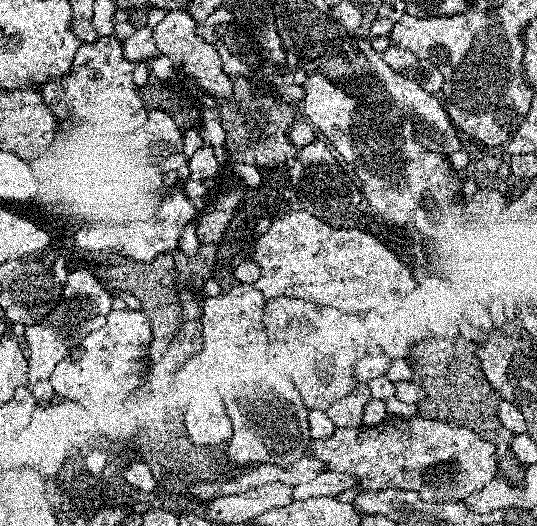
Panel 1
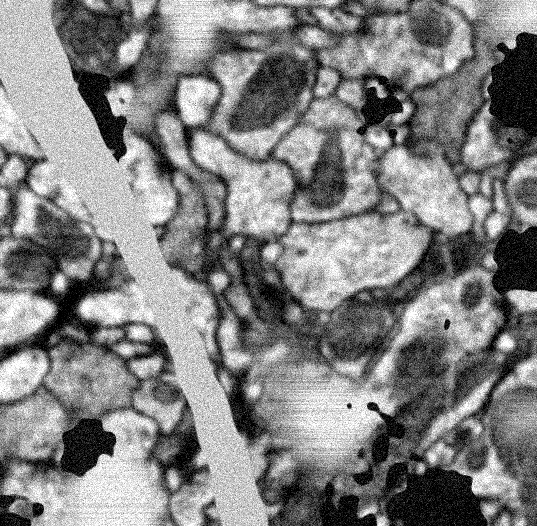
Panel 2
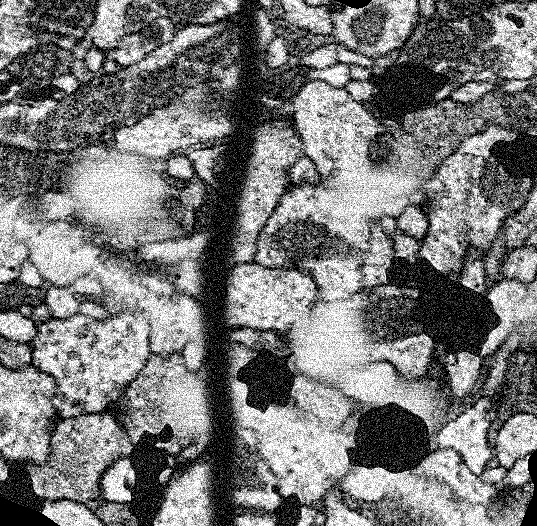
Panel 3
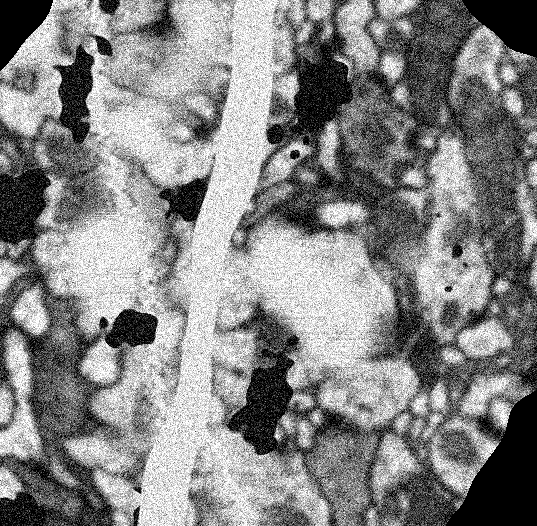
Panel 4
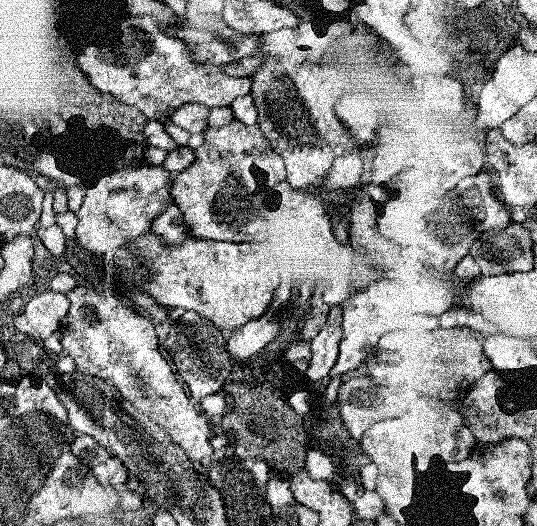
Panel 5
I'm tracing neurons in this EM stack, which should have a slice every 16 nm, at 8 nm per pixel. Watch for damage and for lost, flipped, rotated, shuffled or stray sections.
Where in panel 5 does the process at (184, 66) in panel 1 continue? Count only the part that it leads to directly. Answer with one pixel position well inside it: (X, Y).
(335, 513)

